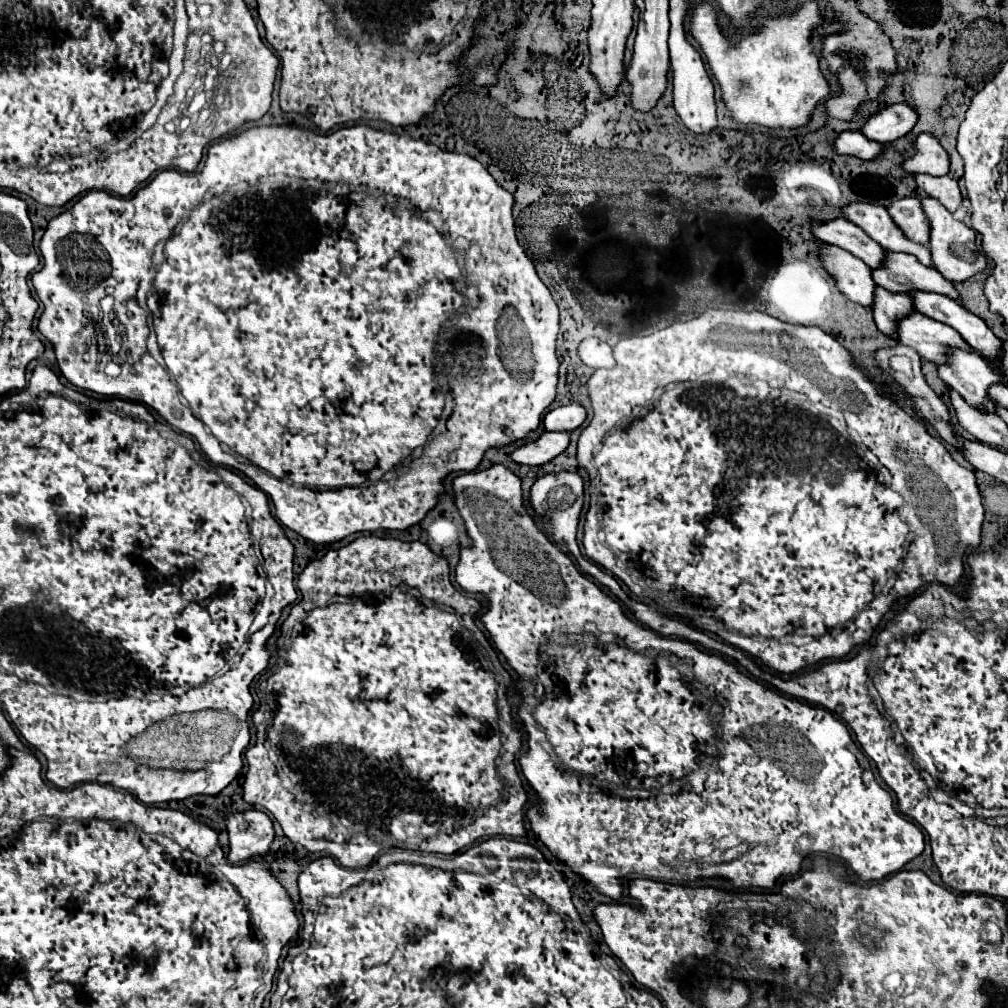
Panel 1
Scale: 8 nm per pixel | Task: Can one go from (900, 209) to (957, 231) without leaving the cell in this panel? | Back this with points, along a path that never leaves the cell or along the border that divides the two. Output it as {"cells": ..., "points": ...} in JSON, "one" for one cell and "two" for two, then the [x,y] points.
{"cells":"two","points":[[920,197],[920,207],[922,207],[923,209],[924,217],[927,219],[928,222],[928,231],[930,232],[928,245]]}

